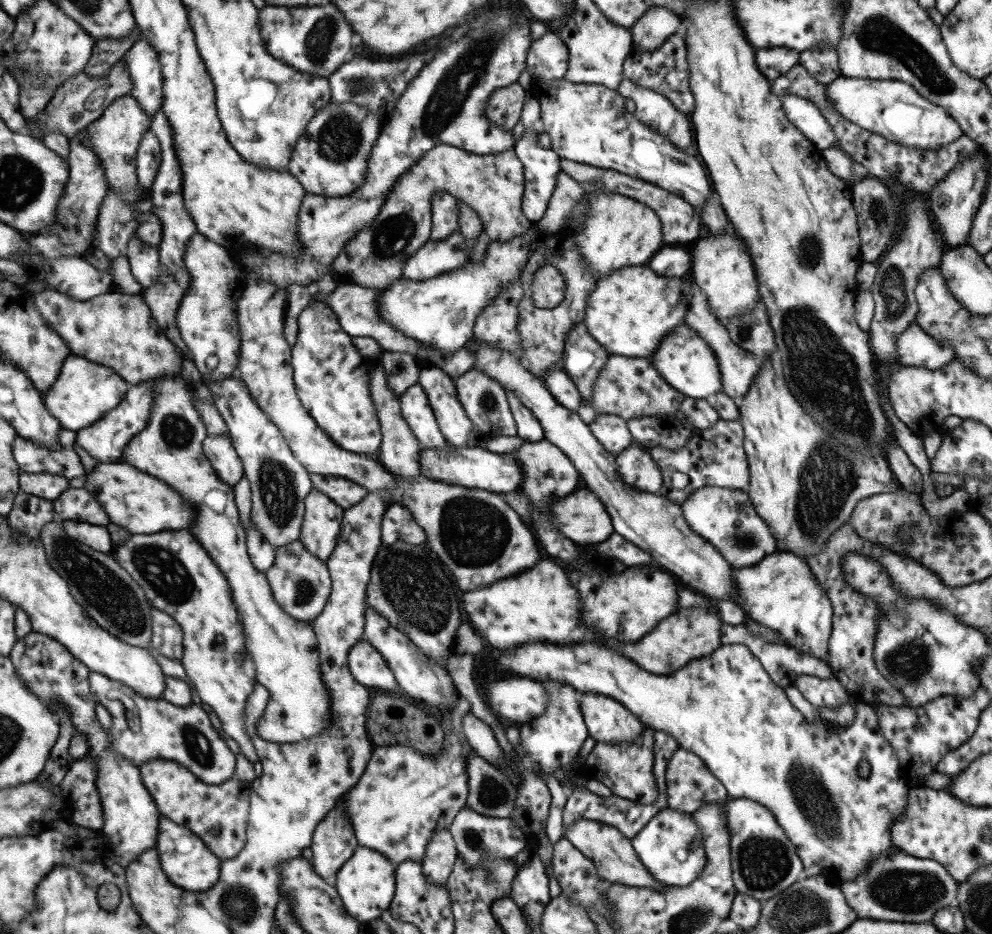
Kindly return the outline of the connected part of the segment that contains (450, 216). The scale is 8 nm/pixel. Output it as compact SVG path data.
M435 191L430 198L431 240L443 240L458 230L456 198L443 191Z

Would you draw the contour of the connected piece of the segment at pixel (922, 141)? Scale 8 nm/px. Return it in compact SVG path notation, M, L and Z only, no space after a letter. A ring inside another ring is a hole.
M839 75L826 84L825 96L845 120L897 144L937 150L962 135L959 125L944 108L923 98L906 82L872 81Z

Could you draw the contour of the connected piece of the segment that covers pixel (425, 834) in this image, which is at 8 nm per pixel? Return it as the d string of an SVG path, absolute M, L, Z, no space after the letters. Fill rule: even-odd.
M447 731L444 736L445 747L435 756L419 754L407 746L373 746L369 760L359 780L344 795L344 816L351 825L355 841L359 846L367 846L383 856L393 865L411 859L421 863L427 841L436 827L447 828L458 810L465 807L468 788L466 785L466 754L472 748L462 734Z

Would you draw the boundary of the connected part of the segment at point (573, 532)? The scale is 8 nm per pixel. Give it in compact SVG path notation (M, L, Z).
M587 488L555 500L547 512L560 533L577 545L603 542L614 531L603 504Z

